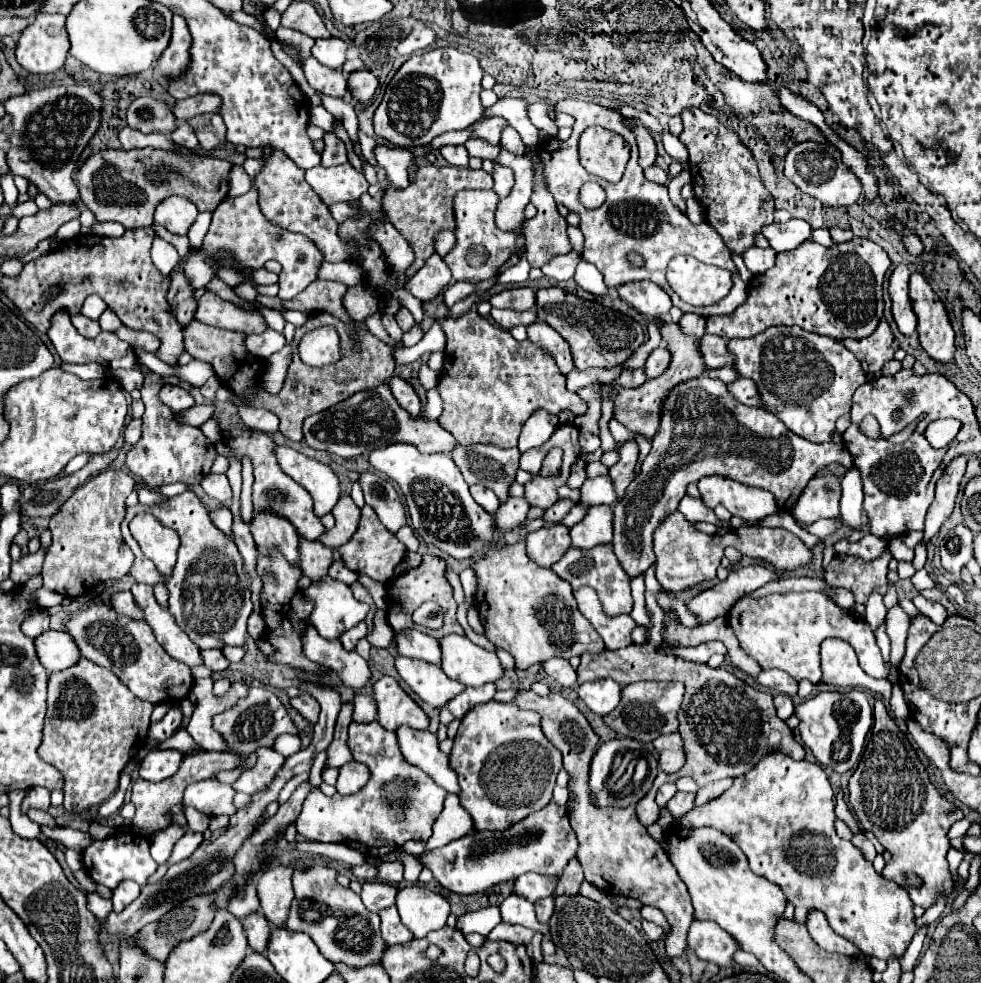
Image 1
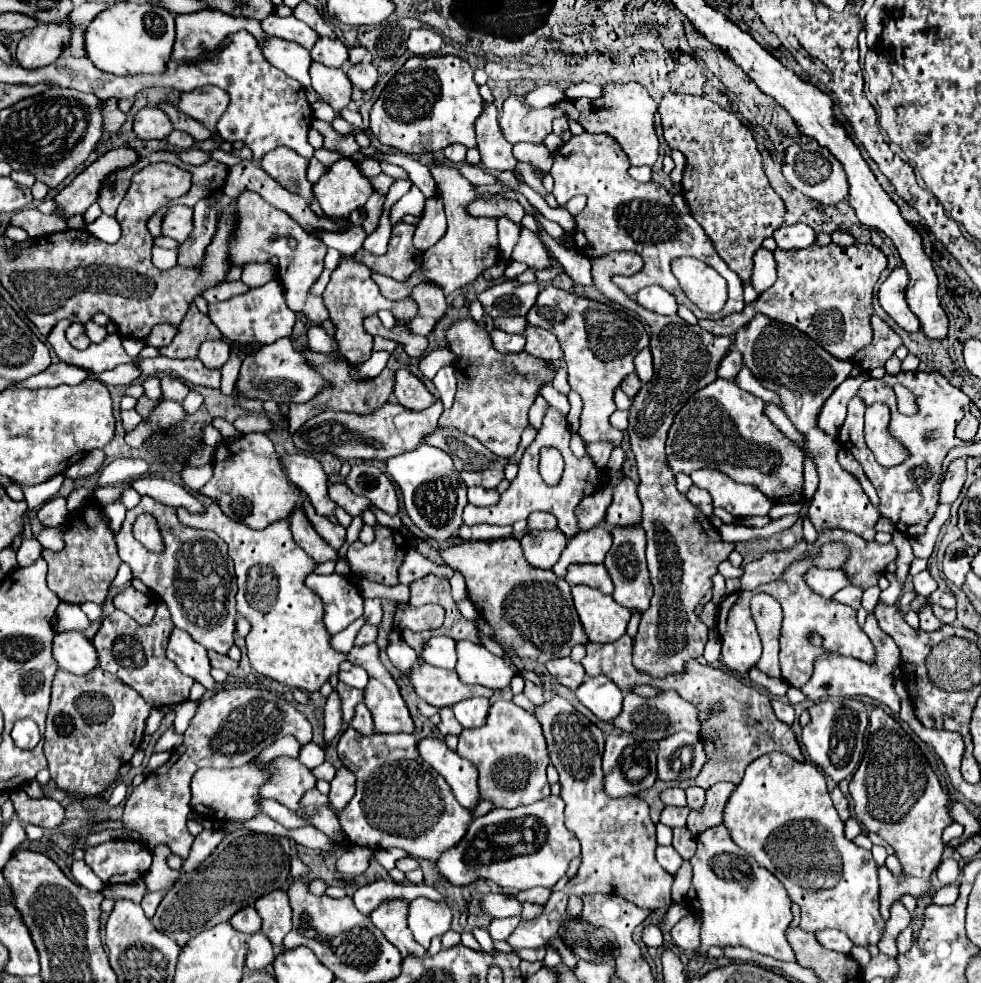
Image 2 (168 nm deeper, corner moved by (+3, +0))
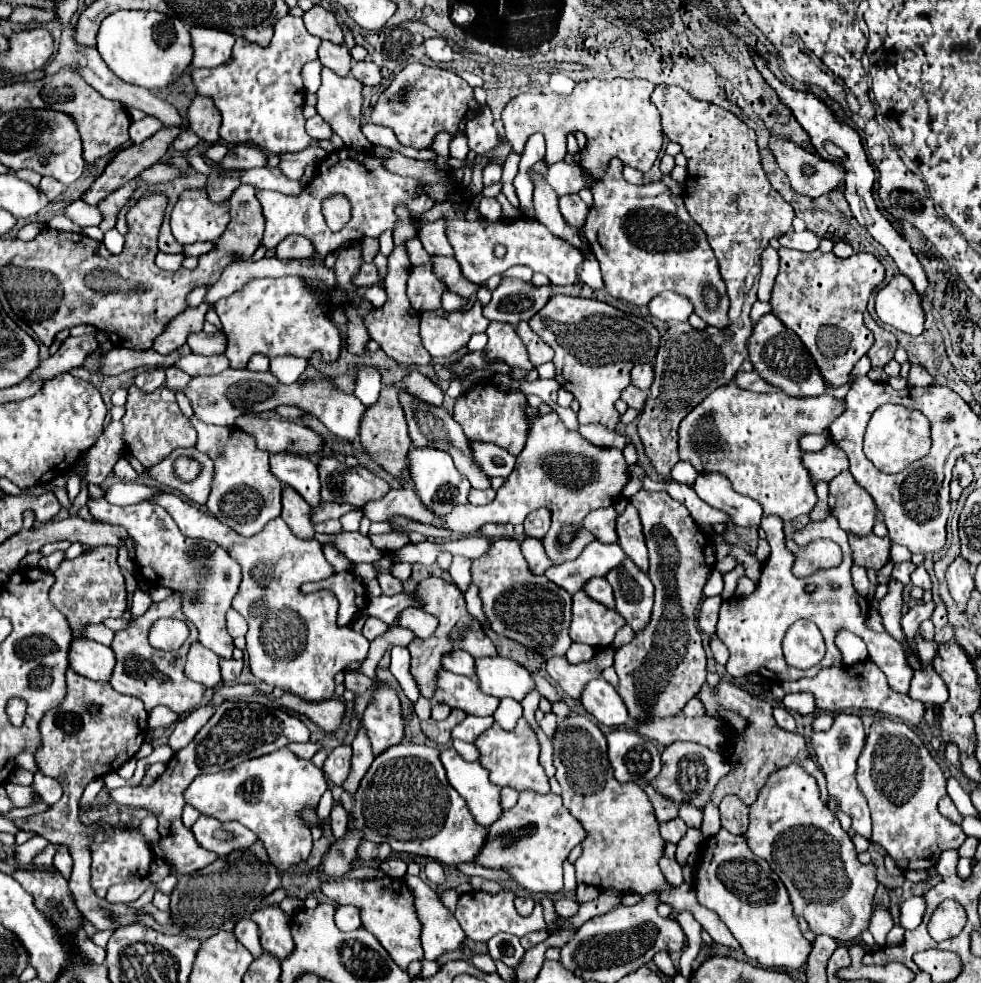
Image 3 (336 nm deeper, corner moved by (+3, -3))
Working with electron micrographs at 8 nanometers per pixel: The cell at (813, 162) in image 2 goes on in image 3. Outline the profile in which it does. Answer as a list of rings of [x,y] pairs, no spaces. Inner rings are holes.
[[[774,137],[774,141],[770,143],[770,151],[778,167],[788,175],[790,185],[800,195],[828,195],[832,189],[844,183],[846,171],[840,163],[824,161],[822,157],[808,153],[806,149],[784,137]]]

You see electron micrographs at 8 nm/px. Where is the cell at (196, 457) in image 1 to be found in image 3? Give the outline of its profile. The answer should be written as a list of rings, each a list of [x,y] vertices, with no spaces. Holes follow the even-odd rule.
[[[156,367],[156,369],[150,369],[150,371],[144,371],[144,373],[138,373],[134,377],[134,385],[144,389],[144,391],[154,391],[158,387],[162,387],[162,383],[166,381],[166,375],[164,375],[164,367]]]

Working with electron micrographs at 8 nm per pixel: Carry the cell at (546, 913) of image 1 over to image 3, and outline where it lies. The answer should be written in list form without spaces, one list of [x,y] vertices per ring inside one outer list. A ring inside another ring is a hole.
[[[518,895],[516,897],[516,909],[518,909],[518,913],[520,915],[532,915],[532,909],[534,909],[534,899],[532,897],[528,897],[528,895]]]

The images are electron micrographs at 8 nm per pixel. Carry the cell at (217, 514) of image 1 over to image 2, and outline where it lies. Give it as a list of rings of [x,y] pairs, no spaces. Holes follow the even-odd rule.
[[[136,478],[134,480],[134,490],[138,490],[138,494],[146,494],[146,496],[154,496],[154,500],[162,500],[164,504],[176,504],[182,506],[190,512],[198,512],[202,514],[206,510],[206,506],[194,496],[190,494],[184,486],[174,484],[172,480],[164,480],[164,478]]]

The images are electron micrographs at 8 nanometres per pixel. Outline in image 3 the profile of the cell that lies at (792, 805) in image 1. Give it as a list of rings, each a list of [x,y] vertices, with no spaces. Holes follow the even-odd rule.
[[[784,767],[782,771],[776,771],[770,775],[766,789],[762,789],[762,795],[758,795],[756,803],[750,805],[750,831],[746,833],[746,839],[750,843],[750,849],[754,855],[766,859],[770,867],[778,873],[782,883],[786,885],[794,913],[798,917],[804,917],[810,925],[810,929],[818,935],[830,935],[838,943],[850,943],[856,941],[856,937],[868,929],[870,915],[872,915],[872,899],[878,887],[876,879],[876,867],[862,865],[856,857],[856,849],[848,833],[840,827],[834,813],[820,801],[820,791],[816,785],[816,779],[808,775],[800,767]],[[806,895],[806,897],[804,897]],[[830,895],[842,895],[834,901]]]

